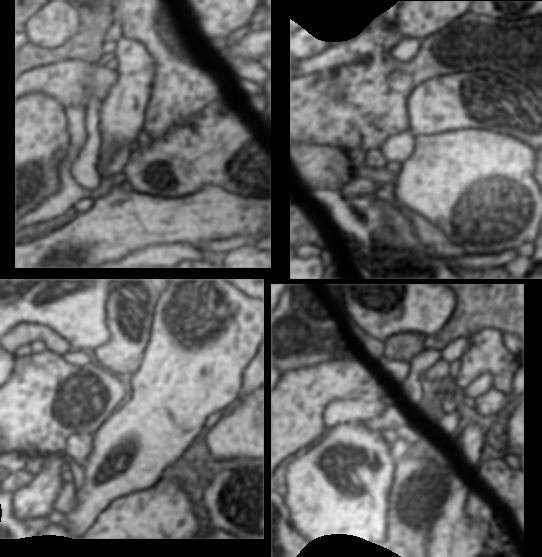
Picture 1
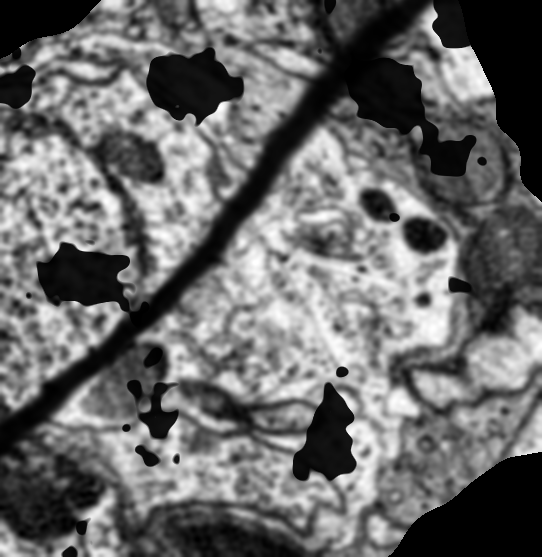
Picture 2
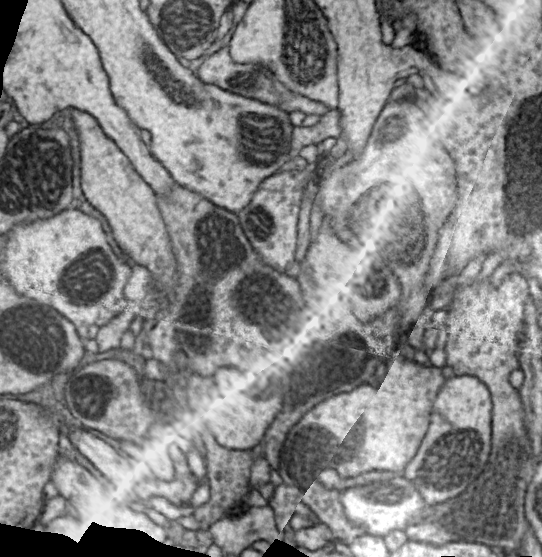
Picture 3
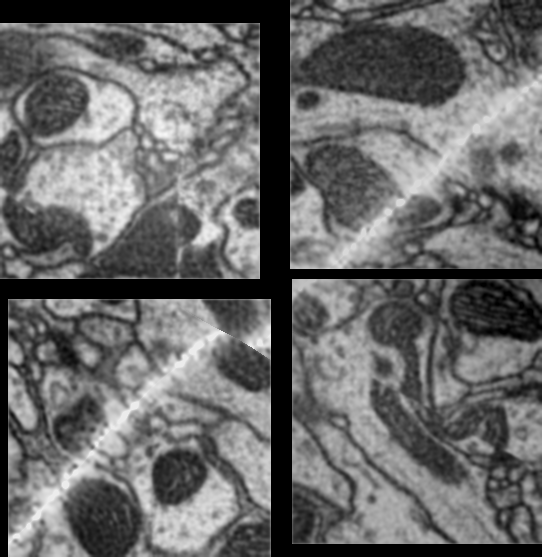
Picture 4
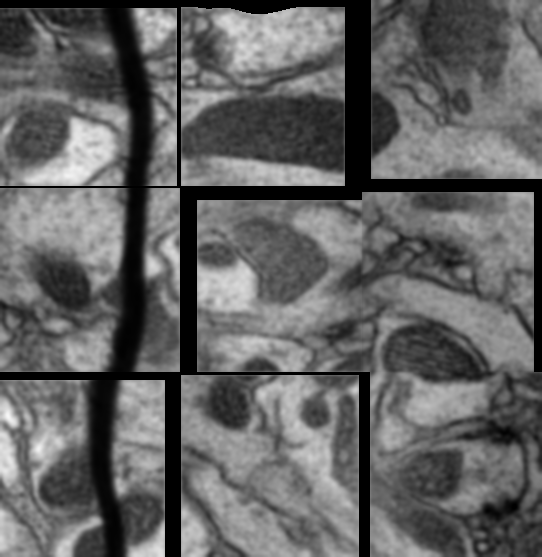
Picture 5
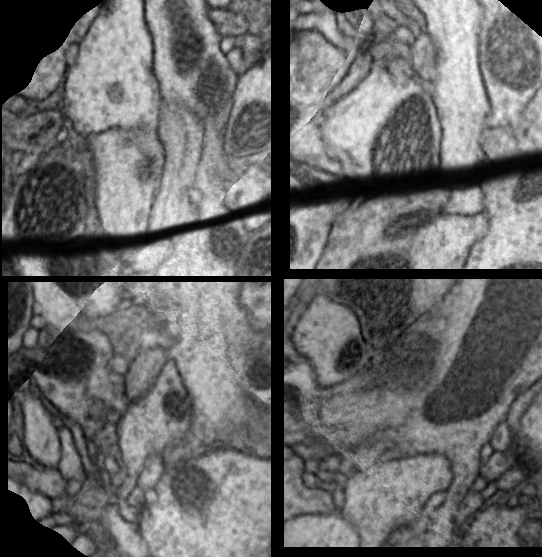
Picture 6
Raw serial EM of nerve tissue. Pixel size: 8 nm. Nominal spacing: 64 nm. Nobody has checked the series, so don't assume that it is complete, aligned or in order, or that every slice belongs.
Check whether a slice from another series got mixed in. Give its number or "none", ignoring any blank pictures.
2

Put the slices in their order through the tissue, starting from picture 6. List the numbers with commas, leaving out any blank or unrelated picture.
6, 5, 4, 3, 1

